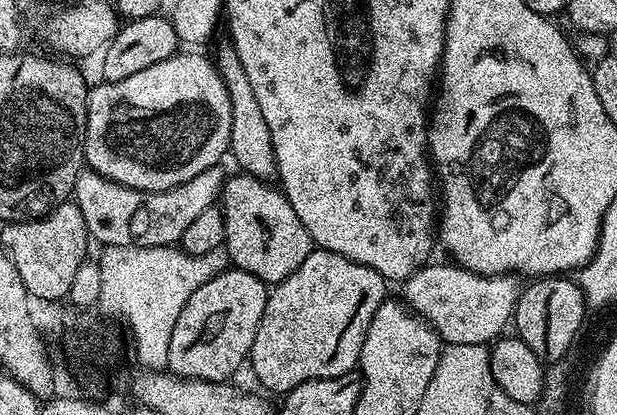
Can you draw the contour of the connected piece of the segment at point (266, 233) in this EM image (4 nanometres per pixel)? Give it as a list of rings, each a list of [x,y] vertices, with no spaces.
[[[241,171],[235,174],[235,177],[234,174],[227,176],[220,194],[226,236],[224,252],[233,268],[248,271],[273,287],[288,279],[288,275],[292,275],[292,271],[308,259],[312,248],[310,236],[281,188],[275,187],[269,180],[250,177]]]

